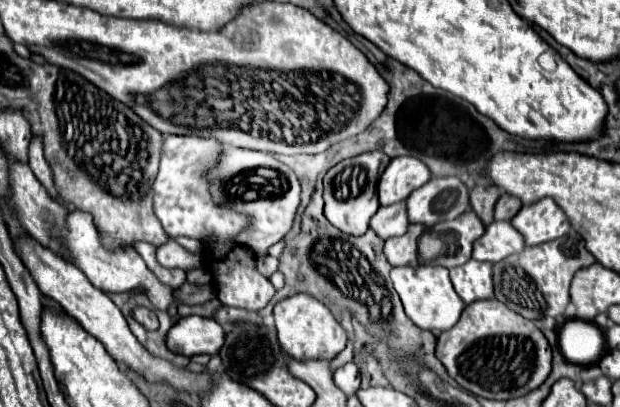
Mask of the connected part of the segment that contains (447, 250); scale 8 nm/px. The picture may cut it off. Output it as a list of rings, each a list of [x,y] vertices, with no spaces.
[[[465,211],[453,221],[443,221],[425,231],[421,237],[421,261],[443,265],[447,269],[471,259],[473,243],[483,235],[485,225],[473,211]]]

